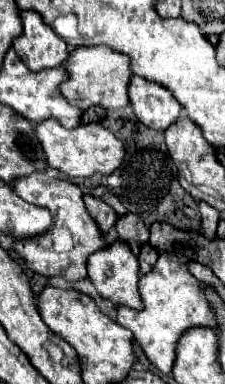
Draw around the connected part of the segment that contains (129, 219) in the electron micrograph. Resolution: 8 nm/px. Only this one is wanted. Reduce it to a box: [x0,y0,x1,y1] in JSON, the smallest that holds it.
[116,214,148,256]

